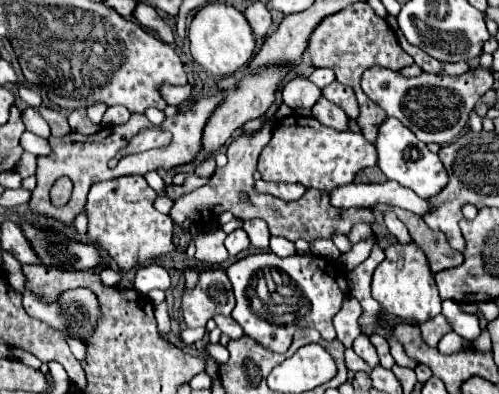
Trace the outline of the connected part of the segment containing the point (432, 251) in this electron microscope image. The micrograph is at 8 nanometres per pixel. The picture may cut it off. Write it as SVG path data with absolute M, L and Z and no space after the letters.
M379 204L375 208L379 208L379 212L383 212L383 214L385 212L395 212L397 214L397 218L411 232L413 242L425 252L425 256L429 260L429 268L433 272L455 268L455 266L459 266L463 262L463 254L459 254L459 252L455 252L455 250L449 248L445 234L439 232L439 230L429 230L421 216L411 214L411 212L403 210L403 208L395 208L395 206L383 206L383 204Z

